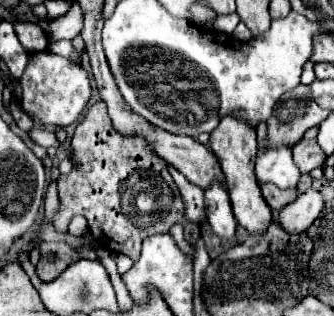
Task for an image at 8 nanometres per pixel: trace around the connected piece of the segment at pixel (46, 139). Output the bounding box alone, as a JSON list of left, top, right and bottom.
[29,126,60,148]

